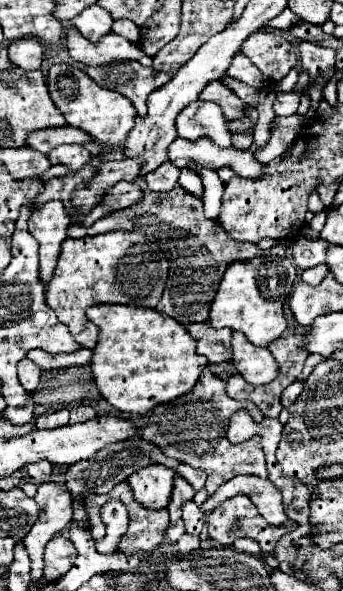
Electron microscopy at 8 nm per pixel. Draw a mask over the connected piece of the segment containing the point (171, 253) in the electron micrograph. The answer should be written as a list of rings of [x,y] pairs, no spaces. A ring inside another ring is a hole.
[[[174,186],[174,190],[166,194],[148,192],[138,204],[118,210],[114,214],[108,214],[96,220],[88,228],[70,224],[68,236],[70,238],[94,236],[100,232],[116,230],[116,228],[128,230],[128,232],[140,232],[146,238],[156,240],[160,244],[160,248],[164,250],[170,262],[170,276],[168,276],[168,284],[164,288],[162,300],[156,306],[156,310],[176,318],[182,326],[208,320],[210,304],[214,300],[214,294],[220,286],[220,280],[224,276],[224,270],[228,268],[228,263],[274,255],[271,250],[264,251],[255,244],[232,239],[222,230],[222,226],[218,226],[216,220],[206,220],[204,210],[202,210],[202,200],[194,198],[194,194],[186,194],[186,190],[182,190],[180,186]],[[182,234],[188,234],[188,236],[182,236]]]

